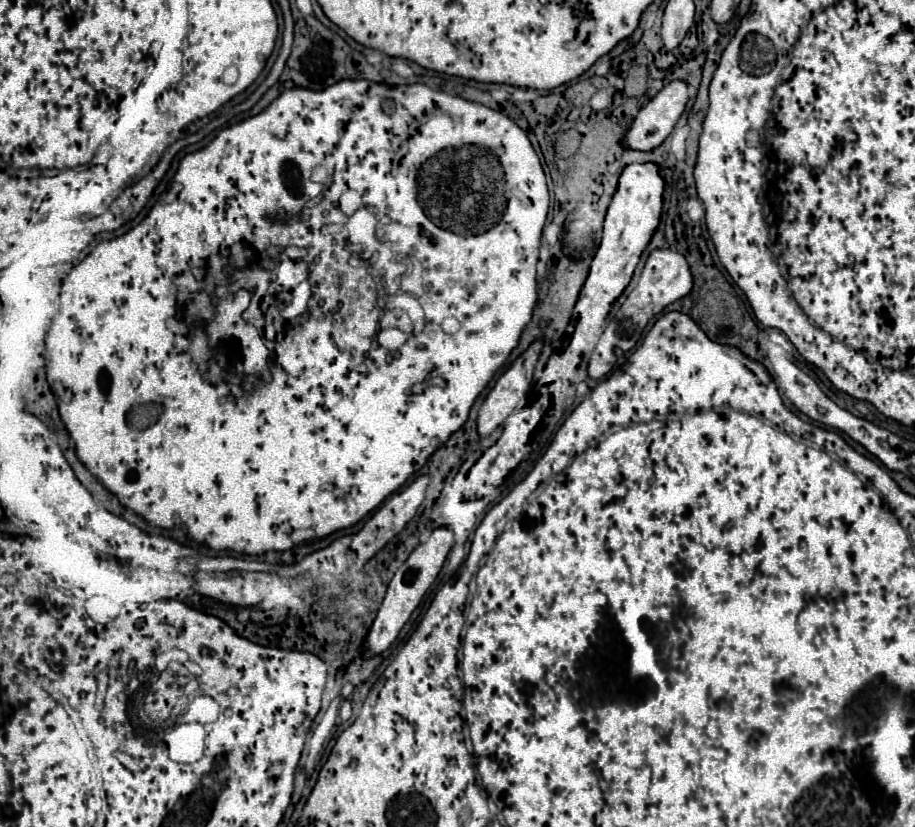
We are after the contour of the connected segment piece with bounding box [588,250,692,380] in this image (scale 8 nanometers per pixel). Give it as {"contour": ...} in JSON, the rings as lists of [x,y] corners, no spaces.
{"contour":[[[652,250],[636,288],[628,294],[626,302],[620,306],[614,320],[608,324],[608,328],[600,336],[588,362],[588,376],[596,380],[604,378],[616,364],[618,352],[628,352],[638,344],[648,320],[658,316],[668,304],[686,296],[690,290],[692,290],[692,274],[690,274],[686,258],[674,250]]]}

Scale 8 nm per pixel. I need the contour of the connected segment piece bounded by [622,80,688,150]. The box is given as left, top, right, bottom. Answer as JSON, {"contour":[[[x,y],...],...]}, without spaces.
{"contour":[[[682,80],[670,82],[638,112],[622,144],[632,150],[652,150],[660,146],[680,120],[686,104],[688,84]]]}

